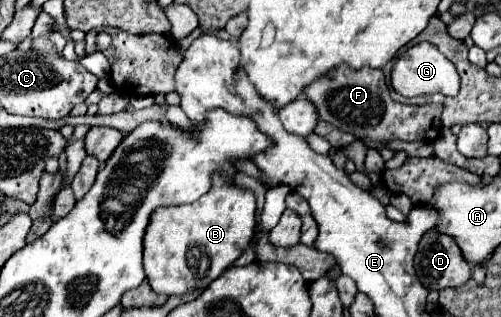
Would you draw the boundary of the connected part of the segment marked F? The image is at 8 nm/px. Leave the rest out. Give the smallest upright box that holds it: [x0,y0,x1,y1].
[305,64,443,142]

